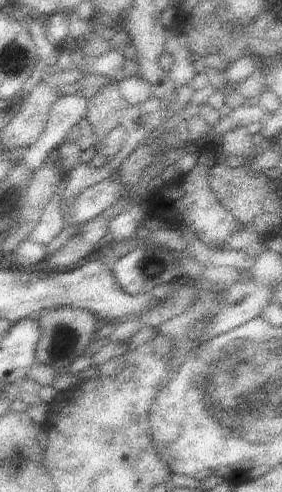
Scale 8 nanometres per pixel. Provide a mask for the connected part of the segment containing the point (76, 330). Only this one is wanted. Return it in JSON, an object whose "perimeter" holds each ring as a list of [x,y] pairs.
{"perimeter":[[[47,308],[37,315],[41,335],[36,347],[36,361],[51,365],[57,371],[65,371],[77,357],[84,353],[85,347],[93,342],[101,321],[91,311],[81,308]]]}

